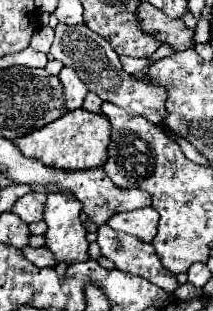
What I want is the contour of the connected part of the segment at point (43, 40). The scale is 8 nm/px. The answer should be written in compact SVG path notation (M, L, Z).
M41 25L35 33L33 33L33 39L31 39L31 47L35 51L41 51L41 53L47 53L49 47L51 47L51 41L53 41L53 29L49 25Z

